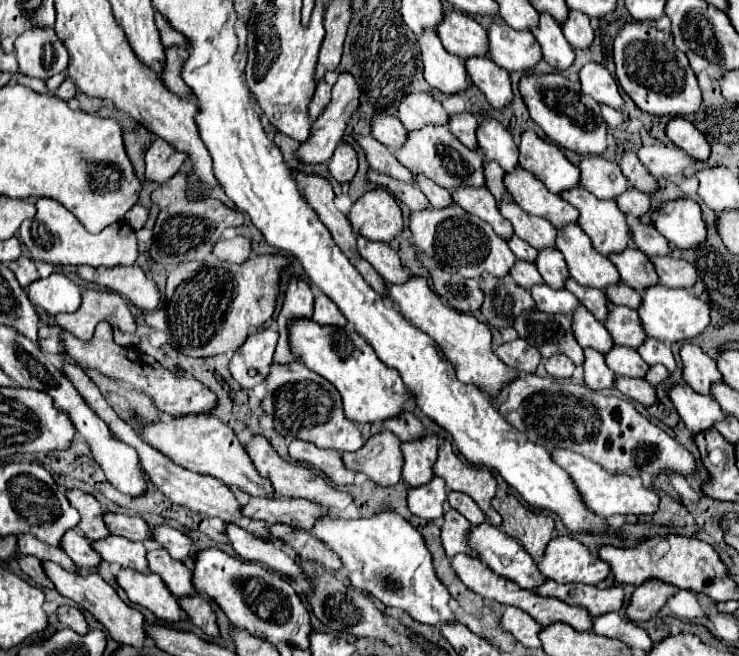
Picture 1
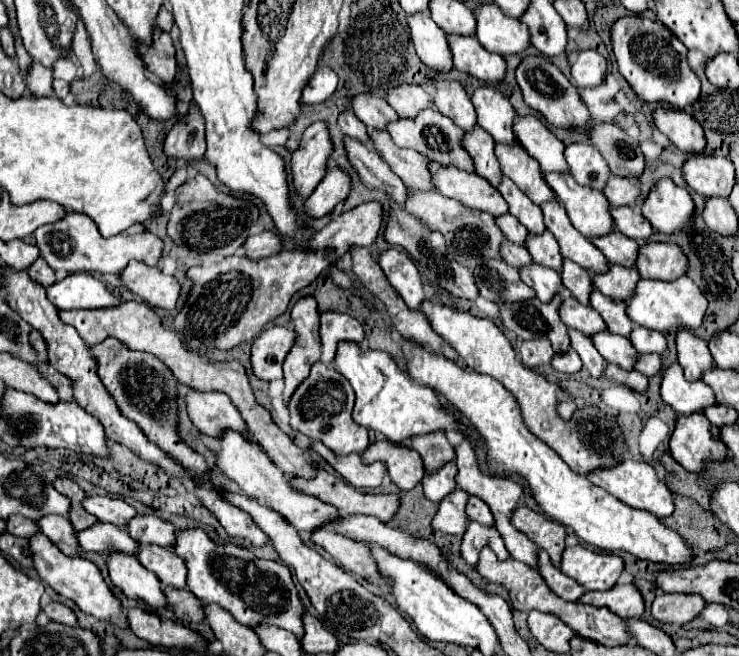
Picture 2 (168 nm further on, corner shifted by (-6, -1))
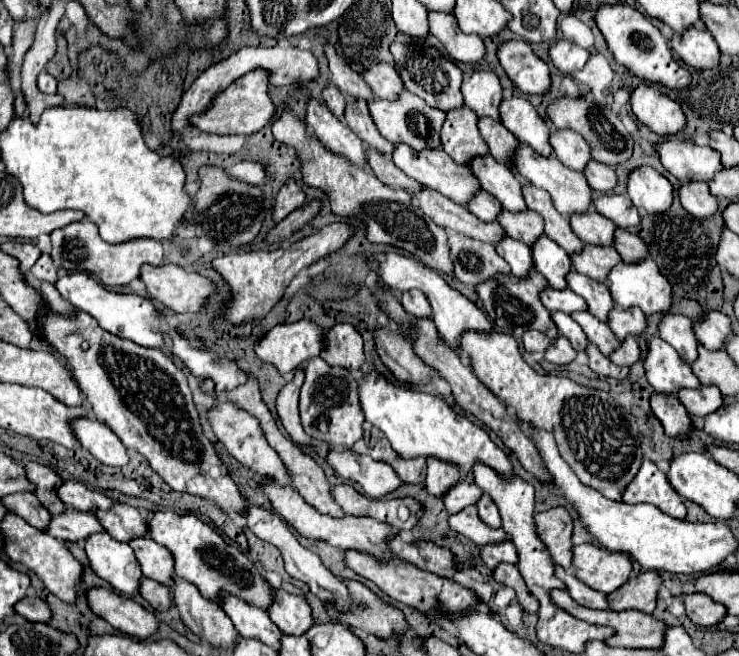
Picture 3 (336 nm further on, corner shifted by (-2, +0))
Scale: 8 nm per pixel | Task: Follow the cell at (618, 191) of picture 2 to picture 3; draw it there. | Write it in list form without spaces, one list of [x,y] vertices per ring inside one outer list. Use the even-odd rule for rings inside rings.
[[[594,159],[588,163],[588,169],[584,169],[584,175],[586,175],[588,185],[594,191],[600,191],[600,193],[608,193],[618,185],[616,171],[612,167],[608,167],[608,165],[600,165]]]

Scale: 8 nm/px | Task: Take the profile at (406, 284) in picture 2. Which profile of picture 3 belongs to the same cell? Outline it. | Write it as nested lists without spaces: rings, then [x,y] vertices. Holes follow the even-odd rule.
[[[410,289],[410,291],[404,291],[402,293],[402,307],[416,315],[416,317],[428,317],[432,313],[430,305],[428,305],[428,299],[424,297],[424,293],[420,293],[420,289]]]

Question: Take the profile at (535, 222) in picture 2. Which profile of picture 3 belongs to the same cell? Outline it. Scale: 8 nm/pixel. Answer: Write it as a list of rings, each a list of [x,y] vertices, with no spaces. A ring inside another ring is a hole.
[[[492,155],[474,157],[470,161],[470,167],[474,177],[480,181],[482,189],[494,195],[504,209],[512,213],[520,213],[528,209],[522,195],[522,183],[520,179],[516,179],[510,167],[498,163]]]

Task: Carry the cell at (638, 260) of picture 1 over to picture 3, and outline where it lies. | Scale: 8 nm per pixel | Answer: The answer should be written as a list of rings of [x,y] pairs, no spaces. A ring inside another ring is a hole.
[[[594,209],[586,215],[570,217],[572,231],[586,243],[586,245],[604,245],[614,247],[614,231],[616,225],[606,217],[600,217]]]

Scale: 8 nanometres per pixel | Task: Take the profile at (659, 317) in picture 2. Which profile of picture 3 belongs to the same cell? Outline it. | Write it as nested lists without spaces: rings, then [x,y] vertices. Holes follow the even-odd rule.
[[[646,259],[642,263],[636,265],[628,265],[628,263],[620,263],[616,265],[610,275],[608,275],[608,289],[612,293],[612,299],[618,307],[622,309],[632,309],[632,307],[640,307],[642,313],[646,317],[654,315],[654,313],[668,313],[670,307],[674,305],[674,297],[672,297],[672,285],[670,281],[662,275],[660,267],[652,261]]]

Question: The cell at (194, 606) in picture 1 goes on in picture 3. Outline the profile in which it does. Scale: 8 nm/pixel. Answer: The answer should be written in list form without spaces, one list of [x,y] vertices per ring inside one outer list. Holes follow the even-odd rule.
[[[148,577],[140,579],[140,595],[156,609],[156,611],[170,611],[172,609],[172,591]]]

